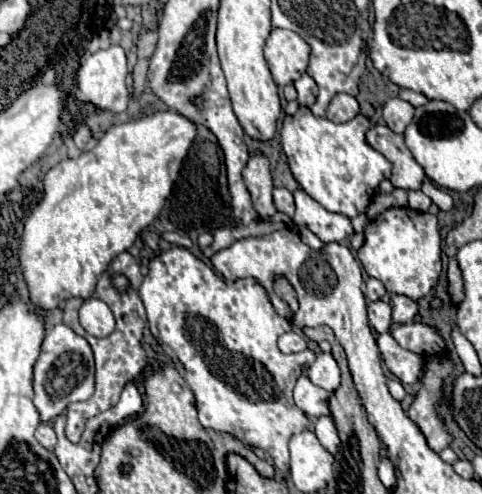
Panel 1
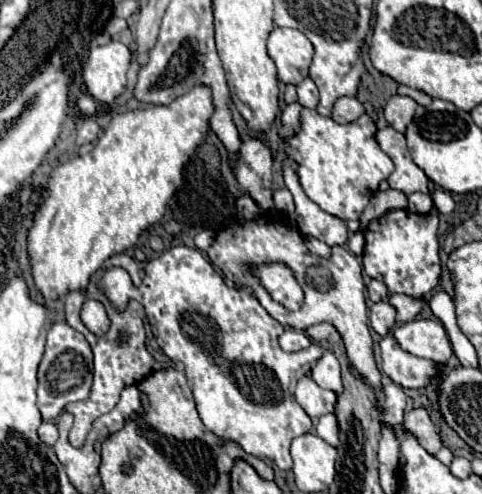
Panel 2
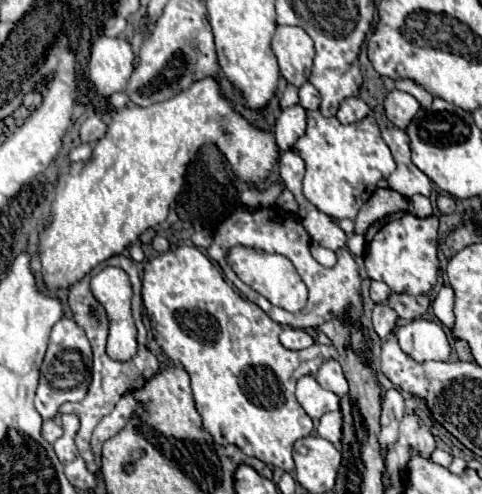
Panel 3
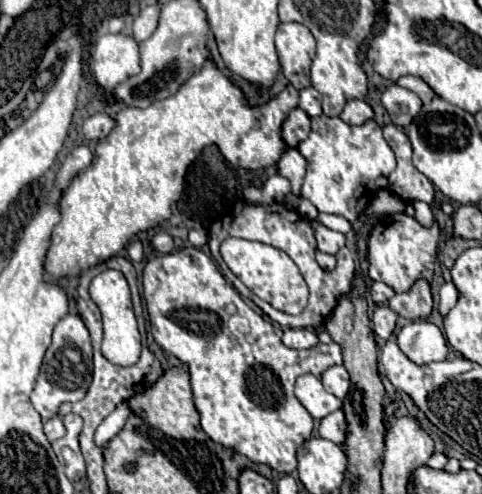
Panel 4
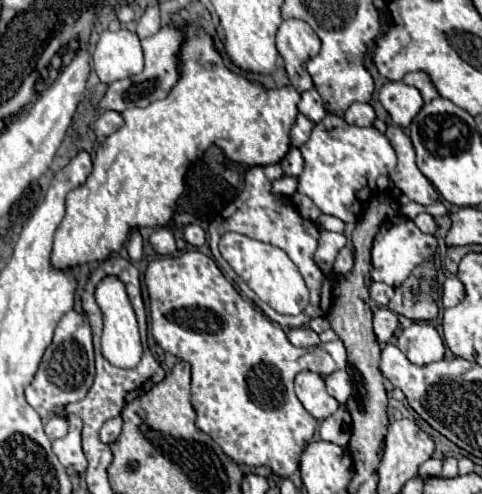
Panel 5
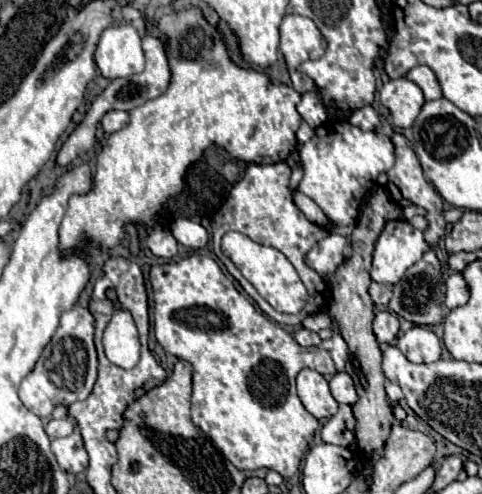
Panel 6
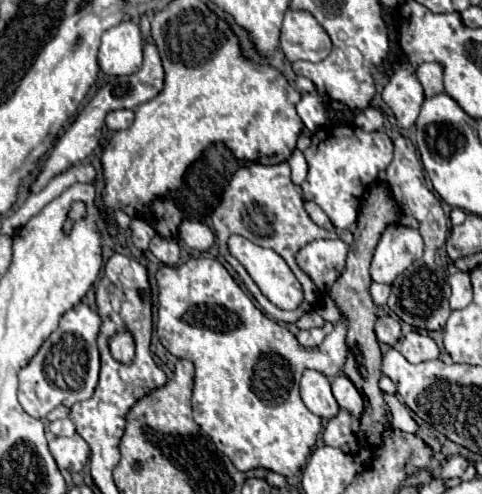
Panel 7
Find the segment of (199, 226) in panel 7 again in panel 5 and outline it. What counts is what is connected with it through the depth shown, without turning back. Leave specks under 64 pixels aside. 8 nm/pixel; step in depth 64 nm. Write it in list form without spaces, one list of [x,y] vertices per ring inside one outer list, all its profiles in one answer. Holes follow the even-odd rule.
[[[186,226],[184,228],[184,238],[188,244],[192,244],[194,248],[200,248],[204,246],[206,242],[206,232],[200,228],[200,226]]]

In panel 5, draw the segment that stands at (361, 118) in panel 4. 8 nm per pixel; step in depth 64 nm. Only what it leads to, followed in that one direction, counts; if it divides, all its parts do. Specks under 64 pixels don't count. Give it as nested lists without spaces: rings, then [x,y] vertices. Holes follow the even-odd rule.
[[[354,102],[344,114],[344,120],[348,124],[354,124],[354,126],[368,126],[374,122],[374,118],[376,118],[376,114],[374,114],[372,106],[362,104],[362,102]]]

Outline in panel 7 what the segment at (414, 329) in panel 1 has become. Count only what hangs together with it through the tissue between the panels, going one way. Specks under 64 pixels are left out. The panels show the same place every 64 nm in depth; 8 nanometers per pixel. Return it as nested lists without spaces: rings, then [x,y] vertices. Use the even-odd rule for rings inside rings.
[[[422,332],[406,334],[404,338],[400,338],[396,348],[412,364],[426,362],[426,360],[436,360],[440,356],[440,350],[438,350],[434,338],[430,338],[428,334],[422,334]]]

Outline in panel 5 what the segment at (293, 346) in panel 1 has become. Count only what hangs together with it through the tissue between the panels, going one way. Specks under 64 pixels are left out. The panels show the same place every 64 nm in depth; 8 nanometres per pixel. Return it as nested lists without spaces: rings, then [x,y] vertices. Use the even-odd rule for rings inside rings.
[[[292,328],[288,330],[288,342],[294,344],[294,346],[300,346],[300,348],[310,348],[310,346],[318,346],[320,344],[320,338],[318,334],[312,330],[312,328]]]

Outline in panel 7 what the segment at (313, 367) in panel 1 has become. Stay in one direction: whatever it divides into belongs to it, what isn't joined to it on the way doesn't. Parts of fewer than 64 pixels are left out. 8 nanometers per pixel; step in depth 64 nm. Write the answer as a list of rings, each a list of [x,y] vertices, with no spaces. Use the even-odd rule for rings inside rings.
[[[340,374],[332,382],[332,394],[342,408],[348,408],[356,418],[360,418],[360,408],[364,408],[364,400],[360,392],[354,388],[354,384],[344,374]]]

